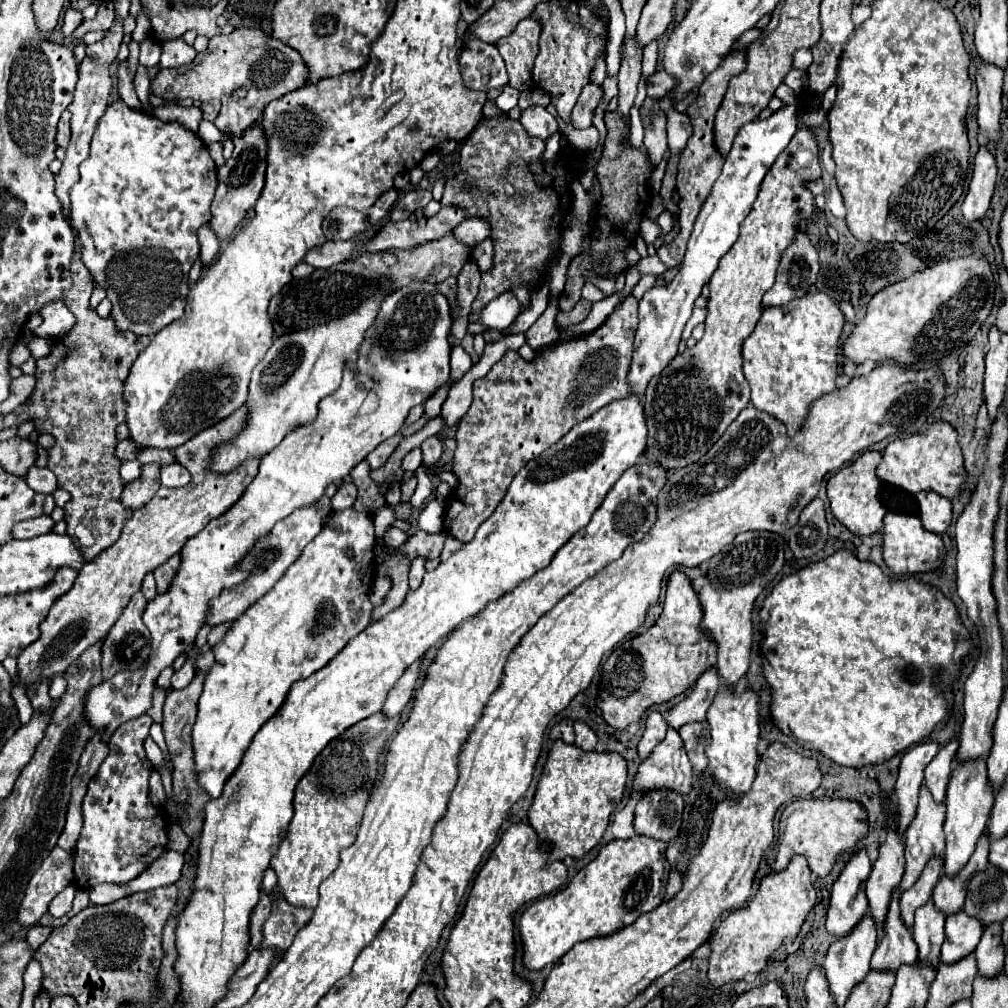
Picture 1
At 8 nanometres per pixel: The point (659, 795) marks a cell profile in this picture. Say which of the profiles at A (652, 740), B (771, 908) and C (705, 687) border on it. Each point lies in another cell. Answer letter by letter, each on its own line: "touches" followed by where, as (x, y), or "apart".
A: apart
B: apart
C: apart

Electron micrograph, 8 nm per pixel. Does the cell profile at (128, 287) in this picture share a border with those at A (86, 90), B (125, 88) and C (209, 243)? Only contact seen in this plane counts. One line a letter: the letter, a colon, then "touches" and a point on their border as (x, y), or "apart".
A: touches (84, 158)
B: touches (127, 105)
C: touches (198, 239)

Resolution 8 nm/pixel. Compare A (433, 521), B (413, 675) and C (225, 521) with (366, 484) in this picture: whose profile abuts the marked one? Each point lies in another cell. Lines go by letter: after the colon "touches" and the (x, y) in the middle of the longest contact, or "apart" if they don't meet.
A: apart
B: apart
C: touches (356, 465)

